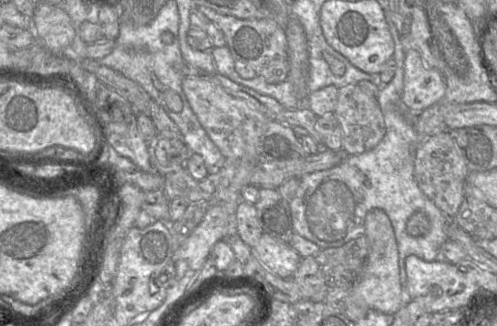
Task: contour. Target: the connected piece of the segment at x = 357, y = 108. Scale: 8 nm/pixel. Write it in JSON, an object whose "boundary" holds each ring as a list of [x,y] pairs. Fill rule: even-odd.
{"boundary":[[[356,84],[346,85],[338,89],[337,105],[332,114],[341,125],[341,150],[347,156],[370,151],[385,136],[386,126],[384,115],[377,97],[367,94]]]}

